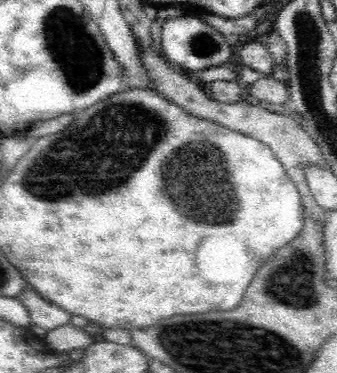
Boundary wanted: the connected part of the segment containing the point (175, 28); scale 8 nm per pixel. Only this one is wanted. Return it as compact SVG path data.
M196 16L172 17L162 25L161 45L166 61L176 68L182 67L190 72L198 72L210 67L217 67L230 62L233 55L233 45L227 37L220 34L208 23L200 21Z

